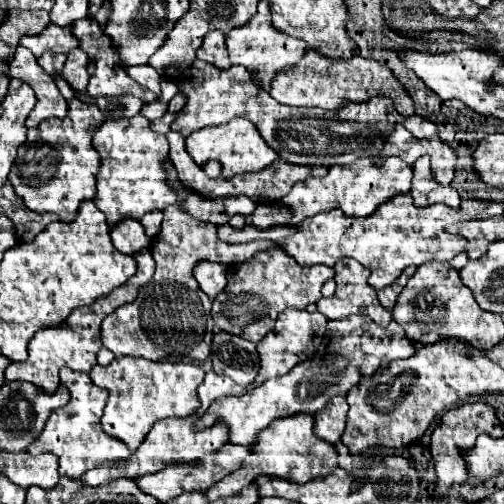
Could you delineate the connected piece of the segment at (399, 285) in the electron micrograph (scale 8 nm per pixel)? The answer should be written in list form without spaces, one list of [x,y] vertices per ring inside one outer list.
[[[410,265],[410,267],[404,269],[404,273],[400,275],[400,279],[396,279],[396,283],[392,283],[392,285],[388,285],[386,289],[380,289],[380,291],[378,291],[378,299],[380,299],[380,303],[382,303],[386,309],[394,309],[400,291],[406,287],[408,279],[410,279],[414,273],[416,273],[416,265]]]

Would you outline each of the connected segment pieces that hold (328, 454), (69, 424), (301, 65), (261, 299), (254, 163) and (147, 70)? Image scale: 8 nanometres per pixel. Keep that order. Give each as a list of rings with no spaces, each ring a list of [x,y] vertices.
[[[298,413],[292,417],[272,421],[260,433],[260,439],[252,447],[252,455],[244,459],[242,467],[232,475],[226,475],[216,487],[210,487],[206,491],[208,499],[216,501],[220,497],[236,495],[240,493],[242,487],[246,487],[250,481],[254,481],[260,475],[276,475],[276,477],[290,479],[294,483],[306,483],[316,477],[326,477],[328,473],[332,473],[338,467],[338,451],[330,441],[316,437],[314,425],[316,425],[316,419],[314,415],[308,415],[308,413]]]
[[[68,367],[60,369],[60,381],[70,391],[70,401],[68,401],[68,405],[56,409],[50,415],[44,431],[26,451],[32,453],[32,455],[46,453],[46,451],[58,455],[60,475],[68,475],[68,477],[74,477],[74,479],[82,477],[86,471],[90,471],[94,467],[108,465],[108,463],[114,463],[114,461],[120,461],[120,459],[128,459],[132,455],[132,451],[122,441],[104,433],[104,429],[100,425],[104,403],[106,403],[108,395],[92,383],[88,373],[76,373]]]
[[[312,49],[306,51],[304,57],[294,67],[288,67],[288,71],[284,71],[284,75],[278,75],[272,81],[270,95],[278,103],[284,103],[284,105],[322,107],[322,109],[336,109],[344,101],[362,103],[376,95],[386,95],[394,101],[394,107],[396,107],[396,111],[400,111],[400,115],[416,113],[416,105],[414,105],[410,93],[402,87],[402,83],[394,77],[394,73],[386,65],[380,65],[374,59],[364,59],[360,55],[354,55],[350,59],[344,59],[344,57],[330,59]]]
[[[268,249],[256,253],[246,263],[230,265],[226,277],[228,285],[212,305],[214,323],[220,331],[228,331],[258,343],[268,331],[272,331],[276,317],[284,309],[306,309],[308,303],[316,303],[322,297],[320,289],[324,281],[334,277],[334,269],[326,265],[302,267],[290,255],[284,255],[284,251]]]
[[[234,117],[232,121],[228,121],[224,125],[212,125],[212,127],[194,131],[190,137],[186,137],[186,149],[198,165],[202,165],[210,159],[220,161],[224,167],[222,177],[226,177],[226,179],[230,179],[236,173],[262,171],[264,167],[272,165],[280,157],[274,149],[268,147],[268,143],[262,139],[256,125],[252,125],[252,121],[244,119],[244,117]]]
[[[134,65],[134,67],[128,67],[128,75],[132,79],[136,79],[142,87],[148,87],[156,95],[160,95],[160,75],[156,73],[154,67],[150,67],[150,65]]]

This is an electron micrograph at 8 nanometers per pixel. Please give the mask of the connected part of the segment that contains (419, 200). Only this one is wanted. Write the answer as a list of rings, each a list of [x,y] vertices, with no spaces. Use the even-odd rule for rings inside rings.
[[[424,155],[414,163],[414,179],[412,179],[412,197],[416,205],[434,205],[444,203],[452,209],[460,207],[460,195],[454,187],[440,185],[430,169],[430,157]]]

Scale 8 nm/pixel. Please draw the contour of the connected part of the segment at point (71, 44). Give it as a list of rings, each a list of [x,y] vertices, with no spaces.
[[[50,23],[42,33],[22,37],[20,45],[30,49],[36,57],[40,57],[44,51],[70,53],[72,49],[76,49],[80,45],[80,41],[72,33],[72,27],[58,27],[58,25]]]

